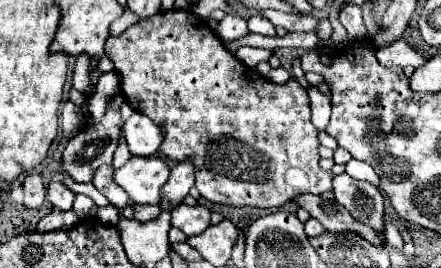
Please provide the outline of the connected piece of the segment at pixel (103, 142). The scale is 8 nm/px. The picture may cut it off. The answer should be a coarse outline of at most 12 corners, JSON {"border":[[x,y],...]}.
{"border":[[110,108],[86,124],[62,152],[62,172],[90,182],[112,164],[122,118]]}

